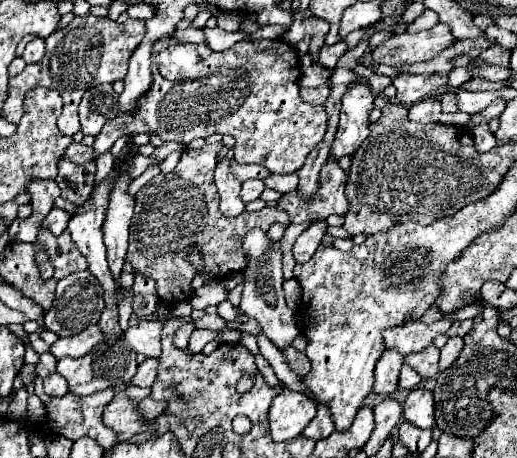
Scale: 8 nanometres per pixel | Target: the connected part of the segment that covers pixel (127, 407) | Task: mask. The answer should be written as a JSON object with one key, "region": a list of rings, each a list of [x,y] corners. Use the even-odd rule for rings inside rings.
{"region":[[[119,392],[115,400],[105,408],[103,422],[117,432],[119,442],[129,442],[131,436],[145,432],[145,428],[153,424],[145,414],[139,412],[139,402],[129,400],[125,392]]]}

